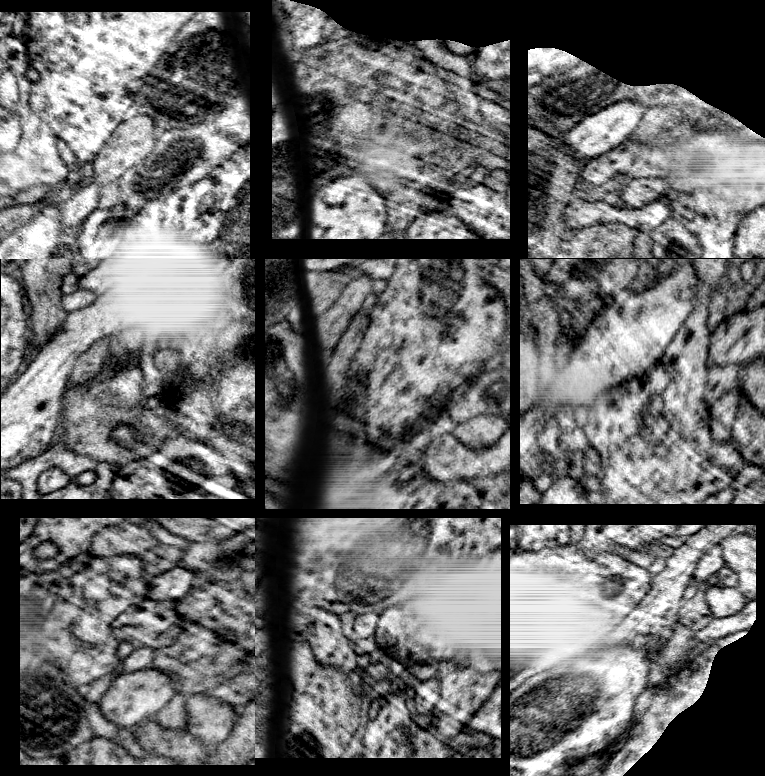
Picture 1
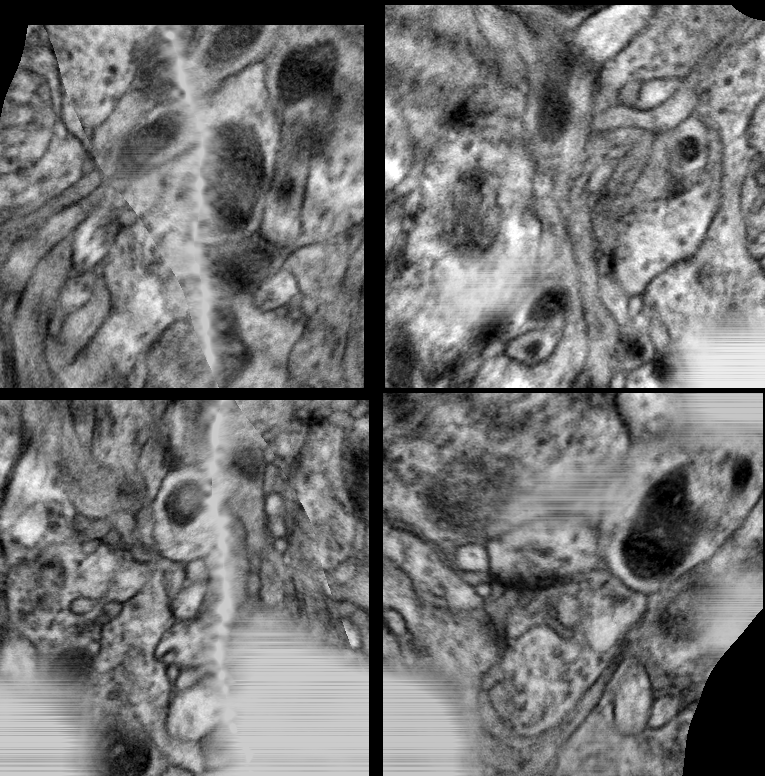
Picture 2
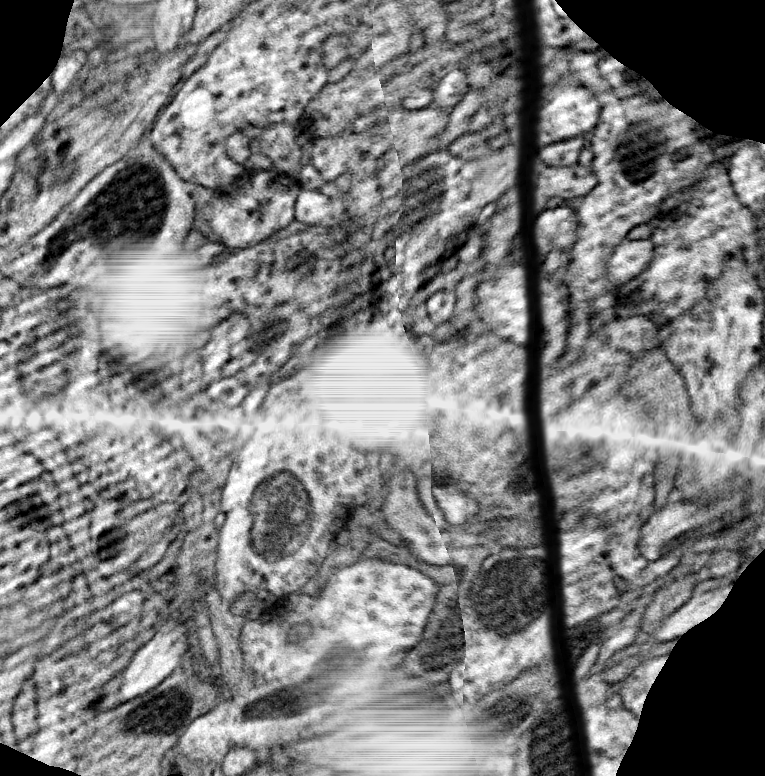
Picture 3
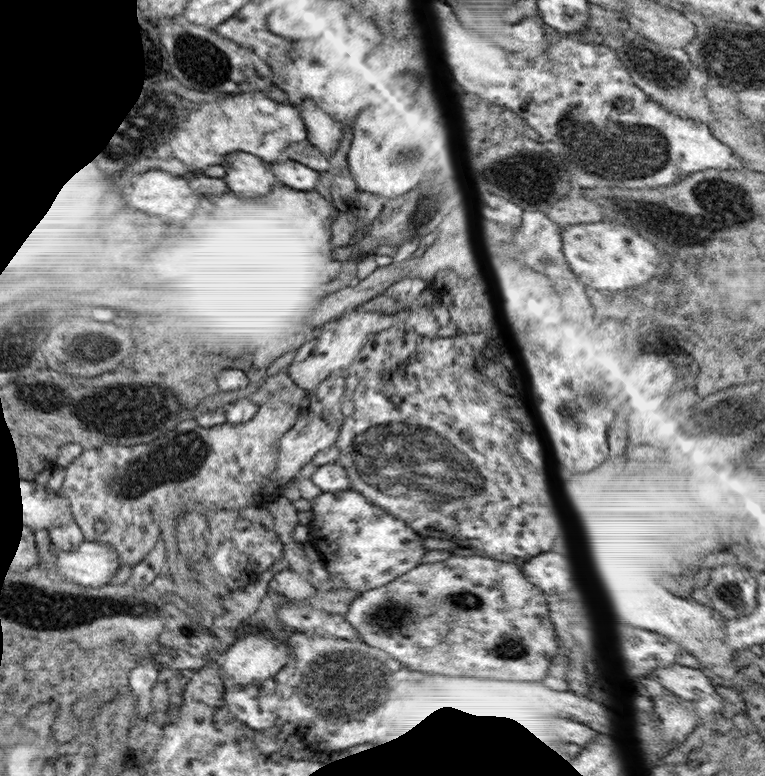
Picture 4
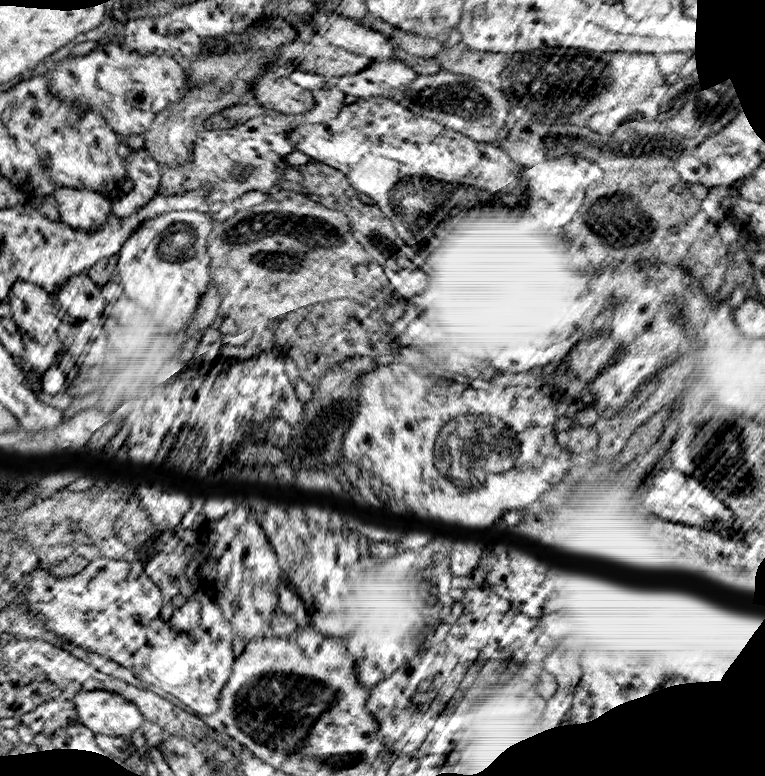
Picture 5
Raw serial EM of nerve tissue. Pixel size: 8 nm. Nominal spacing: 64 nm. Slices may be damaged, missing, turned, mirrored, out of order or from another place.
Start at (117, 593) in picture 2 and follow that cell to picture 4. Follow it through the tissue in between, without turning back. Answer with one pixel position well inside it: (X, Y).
(322, 133)

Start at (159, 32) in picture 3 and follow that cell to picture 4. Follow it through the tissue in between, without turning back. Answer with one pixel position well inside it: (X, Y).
(254, 656)

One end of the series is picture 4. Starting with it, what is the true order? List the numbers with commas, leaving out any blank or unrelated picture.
4, 1, 2, 5, 3

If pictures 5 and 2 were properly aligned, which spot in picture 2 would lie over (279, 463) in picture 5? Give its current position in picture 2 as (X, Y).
(401, 449)

